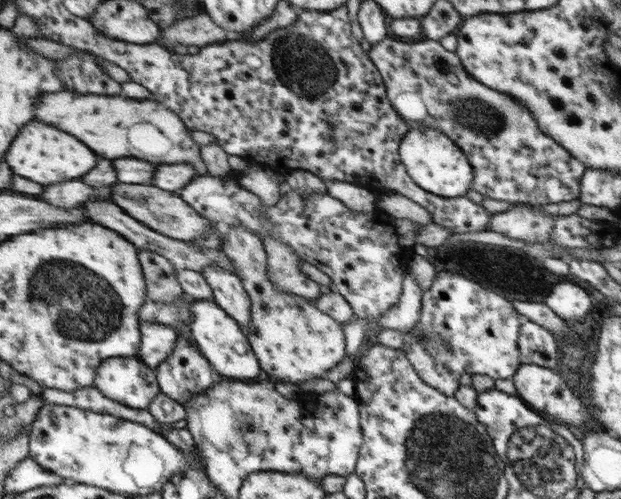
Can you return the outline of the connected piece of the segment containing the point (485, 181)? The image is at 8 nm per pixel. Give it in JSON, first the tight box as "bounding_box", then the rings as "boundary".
{"bounding_box":[367,36,583,206],"boundary":[[[387,36],[371,46],[367,55],[383,77],[385,95],[395,111],[406,121],[408,128],[426,126],[444,132],[458,147],[464,147],[464,156],[472,167],[472,189],[483,197],[530,206],[570,201],[579,197],[583,171],[580,160],[570,156],[548,136],[528,111],[512,98],[485,87],[466,72],[453,52],[445,51],[438,43],[427,39],[416,43],[402,43]]]}

